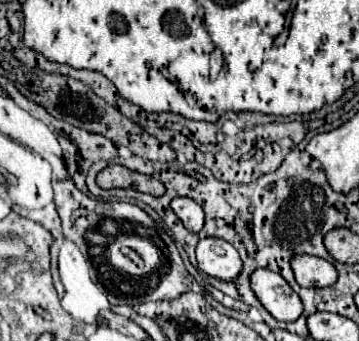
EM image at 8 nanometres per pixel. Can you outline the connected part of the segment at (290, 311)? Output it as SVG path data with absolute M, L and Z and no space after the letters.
M256 269L250 277L252 291L260 299L260 303L270 311L278 321L296 321L304 307L294 289L278 275L268 269Z

